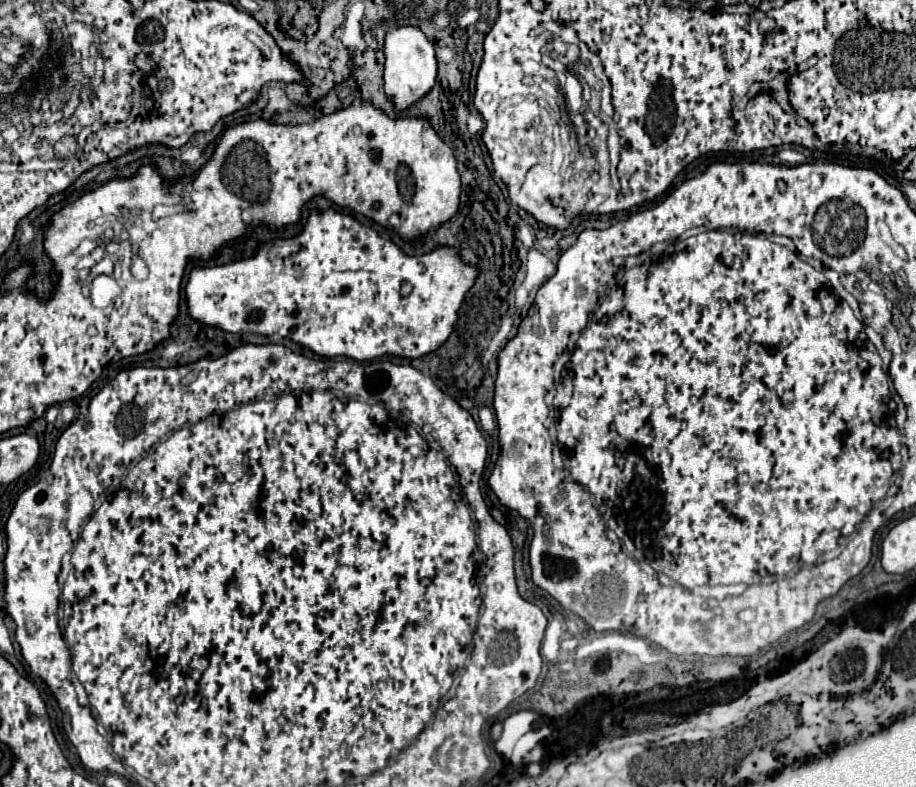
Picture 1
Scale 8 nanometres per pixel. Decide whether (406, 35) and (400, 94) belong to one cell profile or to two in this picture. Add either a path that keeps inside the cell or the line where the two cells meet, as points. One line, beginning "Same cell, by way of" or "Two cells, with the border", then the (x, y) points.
Same cell, by way of (404, 65)

